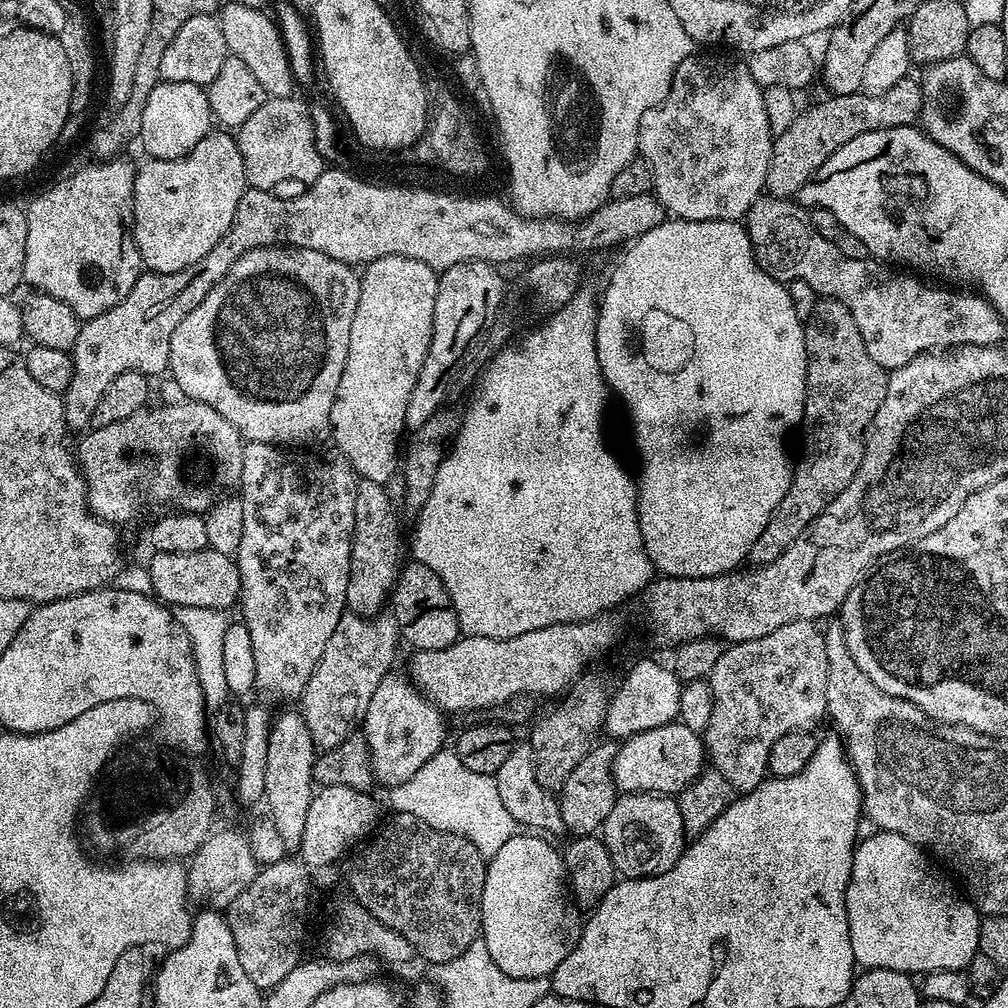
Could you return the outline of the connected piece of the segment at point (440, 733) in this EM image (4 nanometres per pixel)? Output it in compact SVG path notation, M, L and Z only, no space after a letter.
M393 670L382 678L362 717L362 735L372 754L372 774L375 783L385 790L414 778L414 774L445 747L445 713L417 692L407 675L399 676L398 672Z

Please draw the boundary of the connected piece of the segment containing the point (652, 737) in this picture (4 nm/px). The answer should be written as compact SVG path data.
M673 722L654 726L652 730L642 730L627 737L617 747L616 757L612 763L612 780L621 793L654 792L657 794L679 794L695 777L705 771L706 749L701 733L690 730L690 726Z

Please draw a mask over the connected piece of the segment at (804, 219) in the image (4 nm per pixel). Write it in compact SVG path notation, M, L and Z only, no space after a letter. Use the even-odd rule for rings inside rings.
M791 199L756 200L747 214L746 227L752 243L752 254L761 270L767 276L773 276L775 280L781 282L789 280L806 282L815 290L817 297L828 297L846 306L853 315L854 322L857 323L859 333L862 334L867 353L886 370L906 366L906 362L910 362L915 356L962 348L966 344L990 348L1001 343L1006 321L999 316L996 307L989 300L968 290L953 290L948 286L931 288L930 285L923 284L928 282L921 279L919 275L897 270L875 258L866 260L846 258L846 254L842 254L842 250L838 250L836 244L822 238L822 234L818 234L818 230L812 228L812 224L808 221L808 212Z

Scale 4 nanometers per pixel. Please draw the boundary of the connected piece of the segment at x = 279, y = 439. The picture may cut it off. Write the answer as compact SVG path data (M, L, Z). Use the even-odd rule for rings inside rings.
M273 246L271 248L255 248L230 270L212 287L210 294L174 326L174 338L170 338L170 358L168 368L176 379L178 387L184 391L183 395L189 400L197 400L206 406L214 406L230 426L240 431L245 441L253 444L275 444L277 446L312 446L319 440L329 439L332 423L330 422L330 406L334 406L334 394L338 394L338 378L342 378L342 366L346 366L346 354L350 346L350 322L354 322L354 310L358 306L360 293L360 276L349 265L338 262L326 254L318 254L318 250L305 248L290 248L287 246Z

